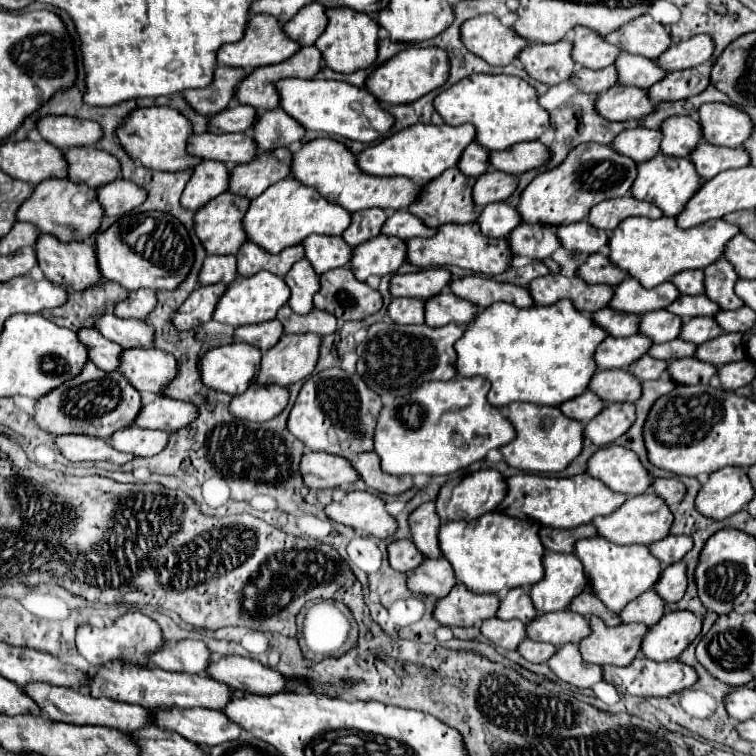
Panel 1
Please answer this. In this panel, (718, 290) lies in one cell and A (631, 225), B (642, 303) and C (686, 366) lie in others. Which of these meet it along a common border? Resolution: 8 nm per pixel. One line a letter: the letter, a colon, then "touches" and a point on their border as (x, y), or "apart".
A: touches (713, 263)
B: apart
C: apart

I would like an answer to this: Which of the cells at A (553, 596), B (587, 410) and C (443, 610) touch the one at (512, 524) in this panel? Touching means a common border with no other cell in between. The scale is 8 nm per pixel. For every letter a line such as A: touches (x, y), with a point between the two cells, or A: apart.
A: touches (544, 571)
B: apart
C: touches (474, 591)

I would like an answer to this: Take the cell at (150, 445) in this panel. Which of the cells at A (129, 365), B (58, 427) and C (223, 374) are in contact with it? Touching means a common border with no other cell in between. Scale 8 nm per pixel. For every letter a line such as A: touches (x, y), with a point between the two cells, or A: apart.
A: apart
B: touches (120, 429)
C: apart

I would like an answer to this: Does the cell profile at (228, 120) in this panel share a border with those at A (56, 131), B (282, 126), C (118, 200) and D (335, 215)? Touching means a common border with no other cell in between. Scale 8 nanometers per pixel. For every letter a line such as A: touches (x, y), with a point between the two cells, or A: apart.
A: apart
B: touches (254, 122)
C: apart
D: apart

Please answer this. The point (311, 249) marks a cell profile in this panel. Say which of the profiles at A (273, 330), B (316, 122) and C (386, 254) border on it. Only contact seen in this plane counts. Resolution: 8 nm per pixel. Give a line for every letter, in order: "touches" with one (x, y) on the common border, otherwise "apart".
A: apart
B: apart
C: touches (351, 256)

